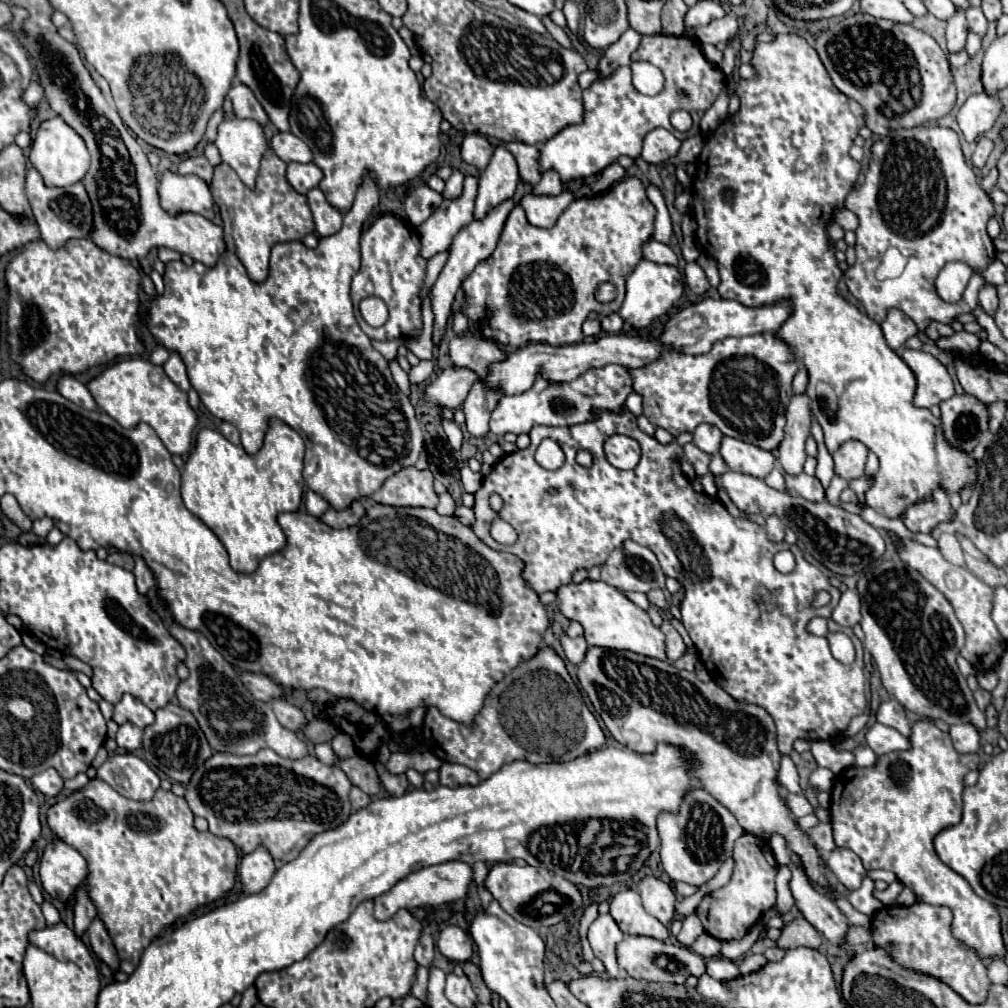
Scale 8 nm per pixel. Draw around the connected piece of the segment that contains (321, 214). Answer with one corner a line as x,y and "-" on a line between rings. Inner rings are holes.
314,187
312,191
308,191
306,197
308,197
308,203
310,203
312,215
314,215
316,233
320,237
336,233
342,227
342,213
328,203
326,195
318,187

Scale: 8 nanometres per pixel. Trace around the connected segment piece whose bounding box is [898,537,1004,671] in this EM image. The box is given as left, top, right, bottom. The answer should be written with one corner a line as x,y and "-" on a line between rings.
904,537
898,539
898,557
902,561
906,561
910,567
914,567
916,571
920,571
952,603
956,617
960,619
960,623
966,631
966,645
960,651
962,657
968,659
972,665
976,665
978,671
988,671
990,667
994,669
1000,655
1004,653
1004,637
1000,635
998,627
994,625
994,621
990,617
992,587
988,587
984,581
976,579
968,569
948,563
936,547
926,547
914,539
904,539

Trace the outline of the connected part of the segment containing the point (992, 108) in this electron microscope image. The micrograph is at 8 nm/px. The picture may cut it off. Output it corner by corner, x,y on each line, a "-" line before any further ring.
986,93
970,95
958,111
958,125
962,129
964,139
968,143
974,143
980,135
990,131
1000,111
1002,111
1002,105
998,97
986,95

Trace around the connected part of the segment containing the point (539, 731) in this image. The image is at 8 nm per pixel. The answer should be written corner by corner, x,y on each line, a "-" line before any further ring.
552,647
538,649
530,661
516,667
504,681
498,681
472,725
452,721
436,707
430,707
424,717
422,733
428,749
438,759
466,765
476,771
480,779
488,779
502,765
508,765
510,757
512,761
522,759
530,763
572,761
604,745
600,723
588,711
566,663

